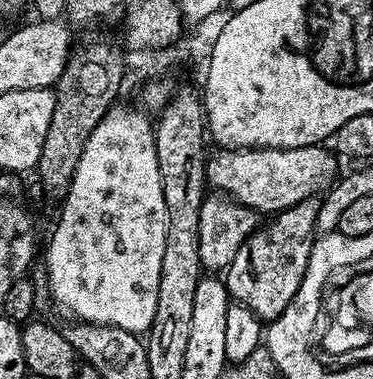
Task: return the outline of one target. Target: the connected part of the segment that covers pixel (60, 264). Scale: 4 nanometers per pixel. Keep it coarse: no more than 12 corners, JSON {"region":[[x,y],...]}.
{"region":[[111,106],[48,242],[81,323],[151,330],[168,217],[153,121]]}

